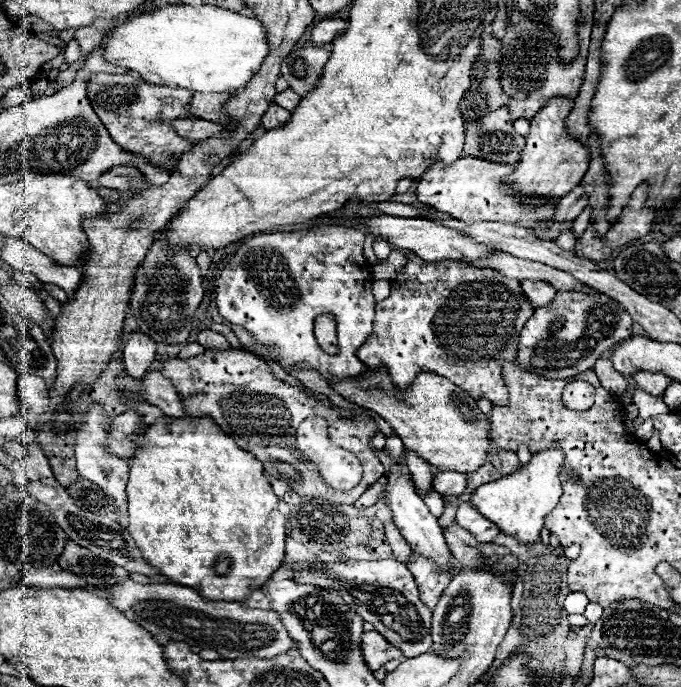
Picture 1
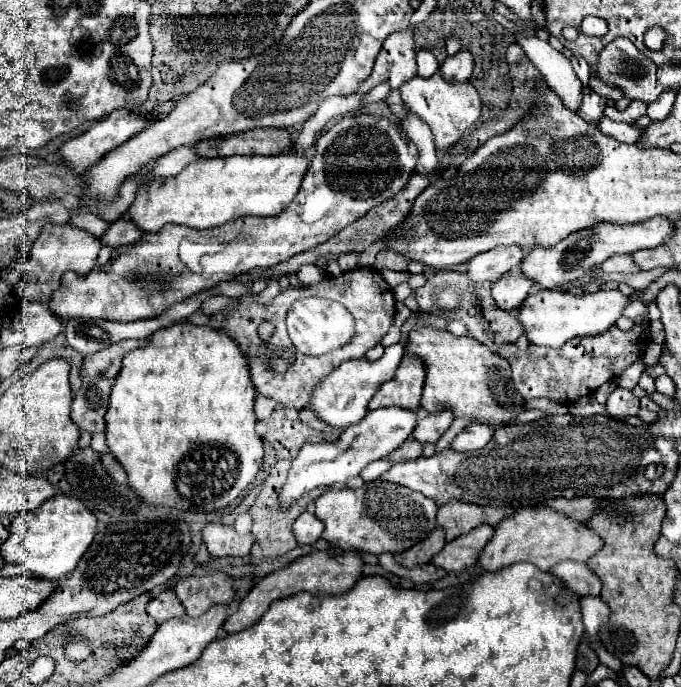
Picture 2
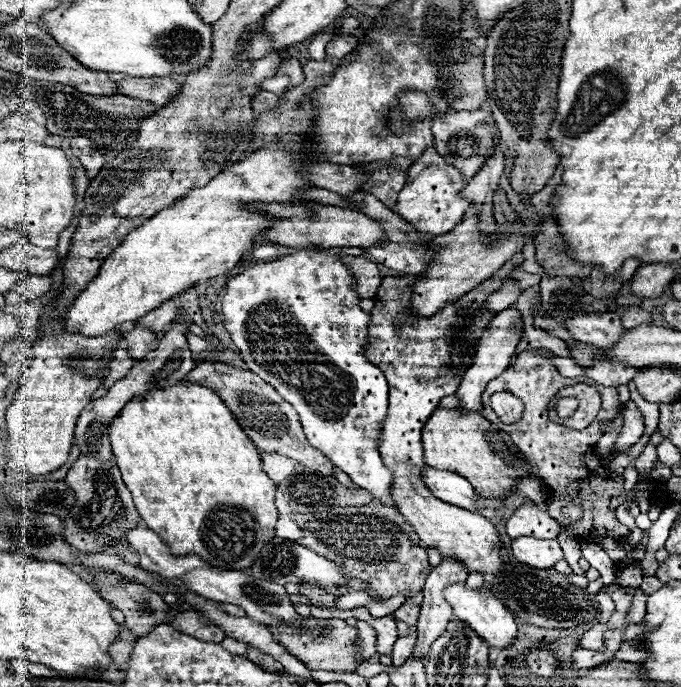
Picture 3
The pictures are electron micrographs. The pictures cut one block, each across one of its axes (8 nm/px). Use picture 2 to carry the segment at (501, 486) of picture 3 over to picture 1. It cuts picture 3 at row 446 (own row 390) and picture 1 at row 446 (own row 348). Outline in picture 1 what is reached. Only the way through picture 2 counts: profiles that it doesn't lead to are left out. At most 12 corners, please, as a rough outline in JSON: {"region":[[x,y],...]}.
{"region":[[386,372],[334,384],[442,472],[486,462],[490,420],[460,386]]}

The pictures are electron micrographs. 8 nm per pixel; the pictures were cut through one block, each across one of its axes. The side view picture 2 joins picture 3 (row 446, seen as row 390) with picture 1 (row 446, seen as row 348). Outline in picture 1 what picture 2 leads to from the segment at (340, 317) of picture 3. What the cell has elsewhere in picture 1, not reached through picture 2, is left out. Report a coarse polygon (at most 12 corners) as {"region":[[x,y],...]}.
{"region":[[386,436],[392,468],[382,500],[402,538],[458,574],[438,520],[400,466],[402,440]]}

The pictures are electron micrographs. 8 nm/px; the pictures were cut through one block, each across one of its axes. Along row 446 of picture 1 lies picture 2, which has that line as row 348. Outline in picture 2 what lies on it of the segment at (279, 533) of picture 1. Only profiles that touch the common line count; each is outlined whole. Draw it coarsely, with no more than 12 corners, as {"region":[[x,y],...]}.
{"region":[[172,324],[128,352],[106,438],[148,504],[256,478],[250,362]]}

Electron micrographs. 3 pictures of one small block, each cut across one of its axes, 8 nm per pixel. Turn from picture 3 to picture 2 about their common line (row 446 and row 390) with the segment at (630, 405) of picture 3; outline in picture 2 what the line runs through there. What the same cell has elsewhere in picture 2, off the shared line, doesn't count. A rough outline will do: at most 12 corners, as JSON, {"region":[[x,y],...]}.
{"region":[[626,388],[606,400],[606,416],[638,416],[640,400]]}

